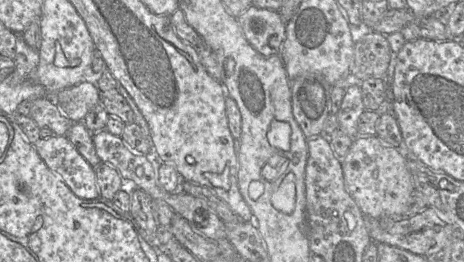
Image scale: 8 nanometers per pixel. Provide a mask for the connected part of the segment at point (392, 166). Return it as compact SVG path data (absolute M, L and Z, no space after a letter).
M357 136L341 160L345 187L368 219L402 215L414 186L406 166L406 152L382 142L377 136Z

